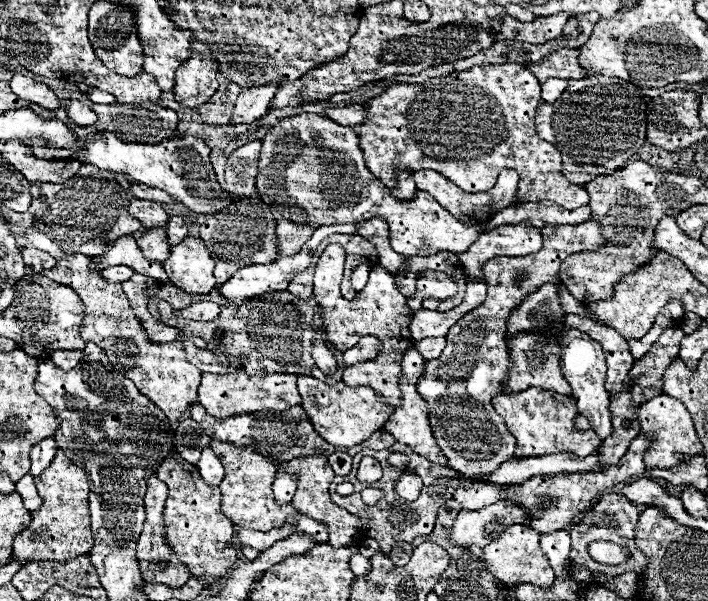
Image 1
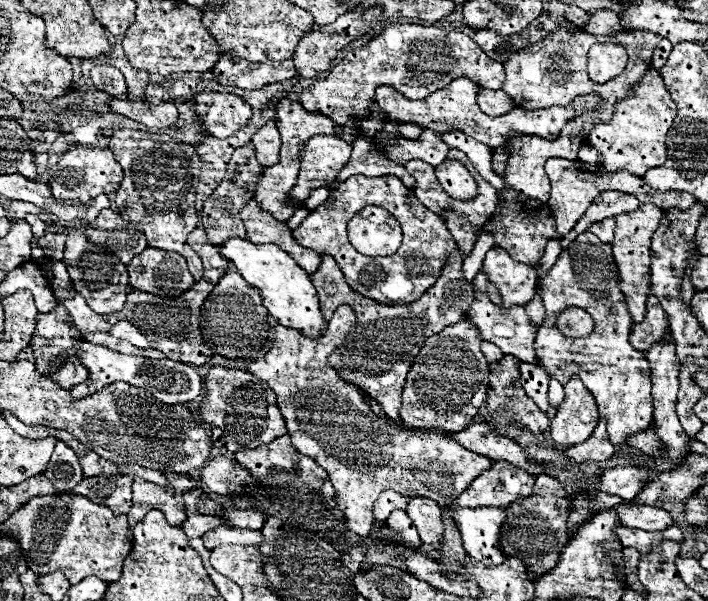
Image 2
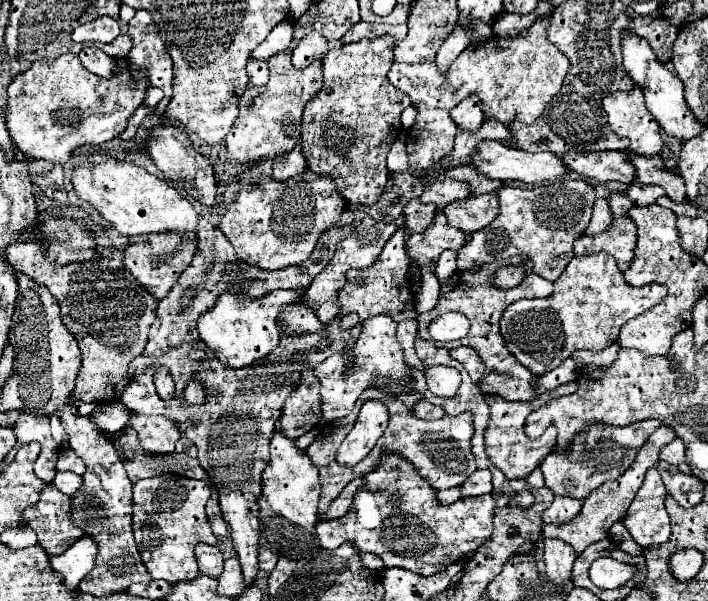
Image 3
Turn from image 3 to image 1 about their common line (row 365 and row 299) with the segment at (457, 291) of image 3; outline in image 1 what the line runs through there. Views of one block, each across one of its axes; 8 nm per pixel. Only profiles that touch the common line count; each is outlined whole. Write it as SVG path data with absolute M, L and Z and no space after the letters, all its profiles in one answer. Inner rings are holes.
M586 220L576 226L546 226L541 228L541 235L544 246L540 252L528 256L496 256L482 266L488 284L486 300L450 328L442 356L426 360L424 374L418 378L418 394L428 402L428 418L440 452L454 470L466 476L490 472L502 460L514 458L516 438L508 430L496 430L496 412L492 408L492 398L506 394L510 374L510 356L504 342L506 316L534 288L546 282L558 282L558 268L566 256L584 250L594 252L608 244L598 220Z

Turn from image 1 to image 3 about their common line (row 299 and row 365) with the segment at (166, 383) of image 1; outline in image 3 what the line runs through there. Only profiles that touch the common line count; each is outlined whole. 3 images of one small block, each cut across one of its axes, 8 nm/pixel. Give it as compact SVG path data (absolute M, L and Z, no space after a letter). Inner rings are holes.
M16 242L16 244L6 246L4 262L16 270L28 274L38 284L44 284L62 308L62 322L74 334L74 338L80 346L80 352L82 352L82 366L76 376L72 400L82 400L82 402L92 402L92 400L114 402L114 400L118 400L124 386L130 382L128 364L146 346L148 330L154 322L154 310L158 306L158 300L154 300L134 278L130 278L130 272L122 264L122 254L118 252L114 258L98 258L98 262L58 266L58 264L46 262L46 258L42 258L42 248L38 248L36 242Z

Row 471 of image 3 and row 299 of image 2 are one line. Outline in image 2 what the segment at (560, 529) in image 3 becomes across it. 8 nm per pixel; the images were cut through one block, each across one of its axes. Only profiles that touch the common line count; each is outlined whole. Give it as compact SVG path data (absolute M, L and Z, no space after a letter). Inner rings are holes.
M642 204L634 212L616 216L616 236L612 242L612 250L614 250L614 260L618 264L618 270L620 270L622 292L626 296L628 312L632 314L634 324L642 322L646 316L646 298L650 294L650 236L658 228L662 214L664 212L656 204Z

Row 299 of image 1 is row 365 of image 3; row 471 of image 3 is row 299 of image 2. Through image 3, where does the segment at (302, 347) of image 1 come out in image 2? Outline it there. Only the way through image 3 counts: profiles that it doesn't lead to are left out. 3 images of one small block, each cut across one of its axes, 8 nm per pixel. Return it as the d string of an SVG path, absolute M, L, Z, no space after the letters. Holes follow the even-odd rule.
M228 272L214 286L210 296L202 304L200 312L200 332L204 336L206 346L224 358L238 360L254 360L254 356L266 354L270 348L270 322L268 312L262 306L262 296L258 288L246 284L242 276L236 272Z

